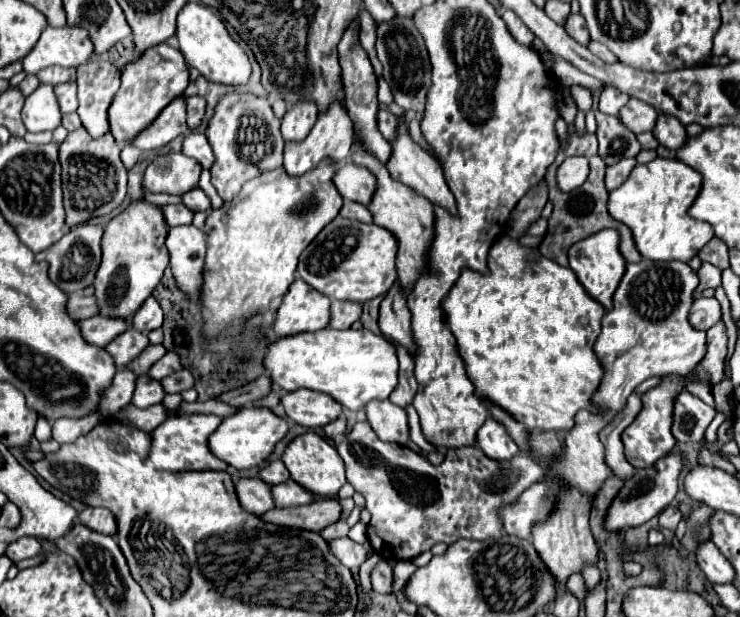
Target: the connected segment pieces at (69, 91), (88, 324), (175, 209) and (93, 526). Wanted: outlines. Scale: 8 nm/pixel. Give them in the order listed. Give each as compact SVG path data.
M64 84L64 86L54 86L54 94L58 98L58 104L60 104L60 110L62 114L68 114L68 112L76 112L78 108L78 98L76 98L76 84Z
M92 316L92 318L80 320L78 326L80 326L82 338L84 338L88 344L106 346L108 342L112 342L112 338L116 338L116 334L122 334L122 332L126 330L126 320Z
M166 204L162 206L162 214L166 220L166 226L182 226L182 224L192 224L194 212L188 210L184 204Z
M88 506L78 518L90 530L96 530L96 532L108 534L108 536L114 536L116 534L116 518L106 508L90 508Z

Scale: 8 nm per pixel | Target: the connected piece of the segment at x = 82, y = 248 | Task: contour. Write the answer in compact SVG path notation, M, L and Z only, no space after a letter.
M88 224L76 226L76 228L72 228L70 234L64 236L64 240L60 240L54 246L50 246L48 250L36 254L36 260L48 262L48 276L60 290L64 290L66 294L82 292L86 286L92 284L94 274L100 264L100 254L102 254L100 236L102 236L102 226L88 226Z

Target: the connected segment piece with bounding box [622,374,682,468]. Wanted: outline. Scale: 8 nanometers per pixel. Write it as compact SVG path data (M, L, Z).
M668 374L668 376L662 376L658 386L654 386L642 394L642 410L638 412L634 422L622 434L626 458L634 468L648 468L656 460L660 460L662 456L672 452L672 448L676 444L676 438L670 432L670 428L672 428L672 406L674 406L676 396L680 394L680 390L682 390L682 376Z

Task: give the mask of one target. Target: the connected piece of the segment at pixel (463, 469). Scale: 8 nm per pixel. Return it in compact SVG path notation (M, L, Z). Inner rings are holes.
M358 422L336 450L346 466L348 484L366 500L372 514L368 540L376 554L382 550L396 560L412 560L434 544L454 544L460 538L488 540L502 536L498 510L546 474L548 464L562 450L558 432L530 432L530 450L520 450L510 460L492 460L478 446L450 448L440 466L432 466L424 456L402 444L382 442L368 422Z

